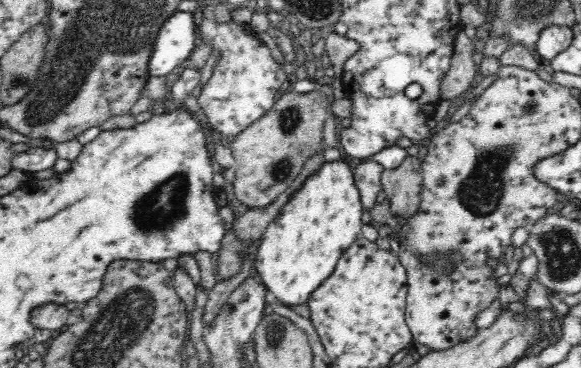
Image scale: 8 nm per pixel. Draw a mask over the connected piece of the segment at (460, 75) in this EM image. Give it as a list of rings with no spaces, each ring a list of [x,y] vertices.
[[[461,31],[455,37],[451,67],[443,76],[440,85],[440,99],[453,99],[465,93],[477,77],[477,65],[473,61],[473,39]]]

